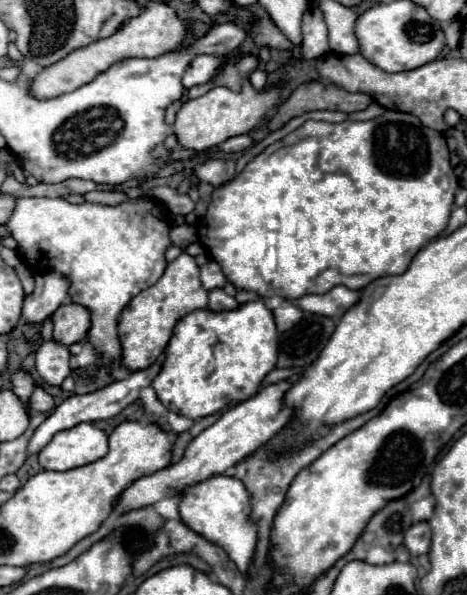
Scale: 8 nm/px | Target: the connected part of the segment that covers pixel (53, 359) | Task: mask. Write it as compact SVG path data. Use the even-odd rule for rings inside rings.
M47 341L39 347L35 353L35 367L45 387L61 387L65 377L71 375L69 357L69 349L55 341Z

